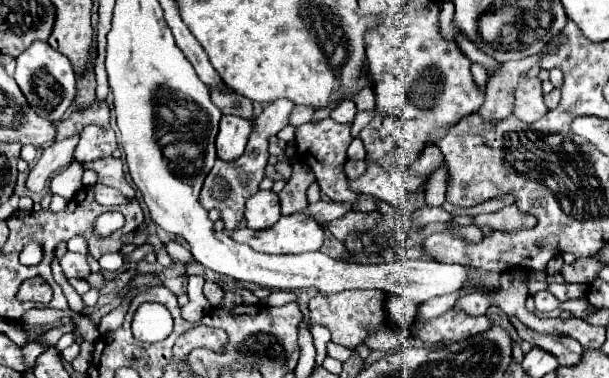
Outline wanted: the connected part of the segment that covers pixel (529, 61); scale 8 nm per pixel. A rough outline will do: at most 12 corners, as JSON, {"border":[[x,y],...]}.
{"border":[[540,54],[502,64],[488,76],[486,100],[478,110],[484,122],[512,114],[518,74],[538,66]]}

